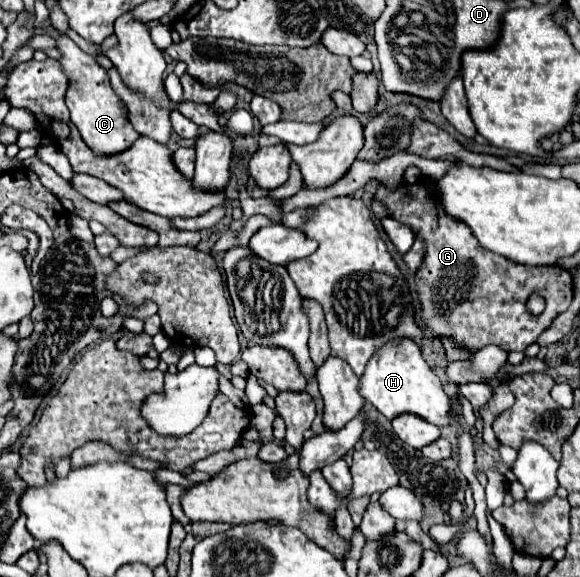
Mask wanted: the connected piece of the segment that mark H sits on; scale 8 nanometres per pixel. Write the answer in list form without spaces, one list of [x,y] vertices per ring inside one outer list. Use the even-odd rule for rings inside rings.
[[[403,338],[395,346],[381,348],[367,364],[361,376],[361,394],[369,400],[385,418],[393,420],[401,414],[415,414],[439,428],[451,424],[451,398],[445,394],[441,380],[433,374],[421,356],[421,350],[413,340]]]

